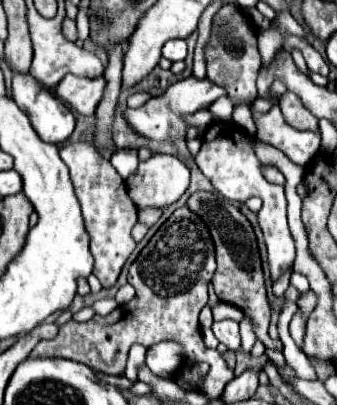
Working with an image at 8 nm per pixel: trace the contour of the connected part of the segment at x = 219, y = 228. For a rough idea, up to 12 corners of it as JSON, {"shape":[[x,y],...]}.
{"shape":[[189,195],[207,225],[217,271],[213,287],[255,325],[265,347],[271,305],[257,237],[233,203]]}

